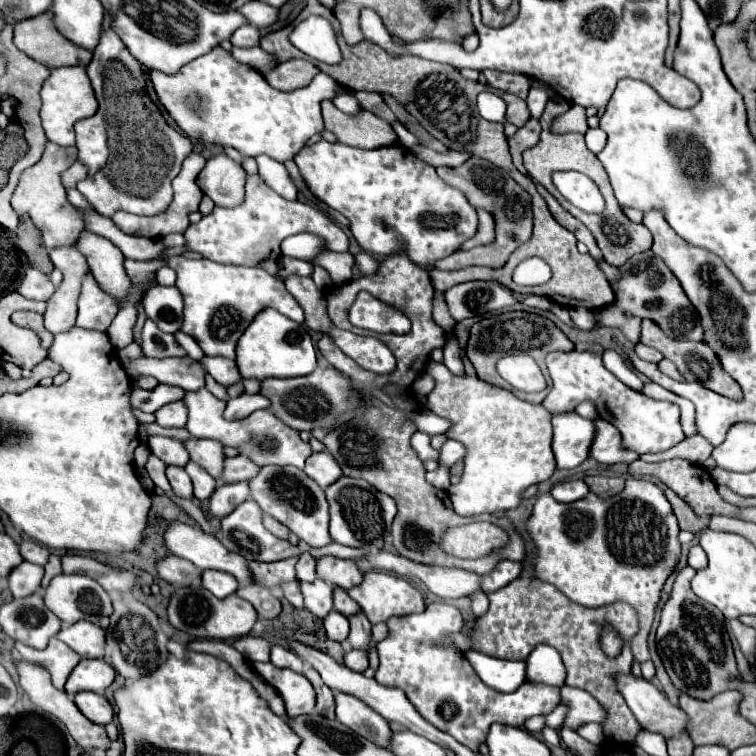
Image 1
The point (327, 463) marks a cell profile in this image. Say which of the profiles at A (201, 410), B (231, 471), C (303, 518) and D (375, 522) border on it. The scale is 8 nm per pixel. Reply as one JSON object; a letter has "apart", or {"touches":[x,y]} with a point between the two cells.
{"A":{"touches":[307,459]},"B":"apart","C":{"touches":[312,479]},"D":{"touches":[334,482]}}

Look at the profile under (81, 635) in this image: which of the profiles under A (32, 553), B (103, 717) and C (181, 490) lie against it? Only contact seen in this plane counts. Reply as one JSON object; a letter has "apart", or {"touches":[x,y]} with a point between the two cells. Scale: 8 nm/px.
{"A":"apart","B":"apart","C":"apart"}

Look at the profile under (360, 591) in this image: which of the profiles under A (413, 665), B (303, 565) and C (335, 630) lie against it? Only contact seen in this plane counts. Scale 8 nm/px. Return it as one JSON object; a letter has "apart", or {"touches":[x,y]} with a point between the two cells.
{"A":{"touches":[408,615]},"B":"apart","C":"apart"}

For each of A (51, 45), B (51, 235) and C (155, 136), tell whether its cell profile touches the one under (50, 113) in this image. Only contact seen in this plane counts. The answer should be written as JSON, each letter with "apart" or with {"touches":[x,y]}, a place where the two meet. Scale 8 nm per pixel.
{"A":{"touches":[68,66]},"B":{"touches":[61,145]},"C":{"touches":[96,101]}}

